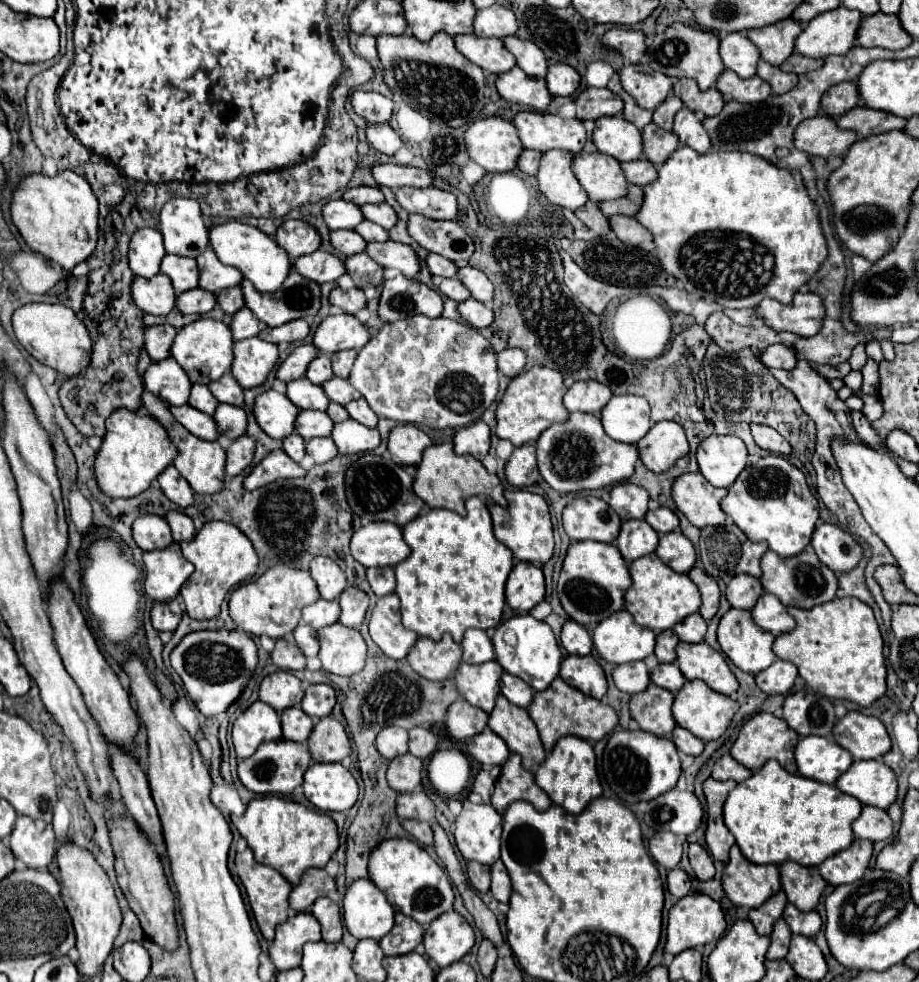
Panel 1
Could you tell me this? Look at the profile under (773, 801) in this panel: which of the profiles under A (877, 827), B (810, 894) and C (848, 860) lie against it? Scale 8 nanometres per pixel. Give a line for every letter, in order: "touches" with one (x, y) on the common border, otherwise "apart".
A: touches (853, 822)
B: touches (798, 863)
C: touches (835, 853)

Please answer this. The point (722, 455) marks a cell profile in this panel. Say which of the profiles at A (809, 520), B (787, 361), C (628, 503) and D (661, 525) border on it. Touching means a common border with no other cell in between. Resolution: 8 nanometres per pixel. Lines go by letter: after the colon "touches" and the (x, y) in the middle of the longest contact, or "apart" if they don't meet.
A: touches (738, 475)
B: apart
C: apart
D: apart

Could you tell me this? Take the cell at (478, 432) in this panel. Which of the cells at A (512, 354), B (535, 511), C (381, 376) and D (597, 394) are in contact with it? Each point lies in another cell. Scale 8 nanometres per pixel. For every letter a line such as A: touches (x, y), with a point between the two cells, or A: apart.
A: apart
B: apart
C: touches (468, 425)
D: apart

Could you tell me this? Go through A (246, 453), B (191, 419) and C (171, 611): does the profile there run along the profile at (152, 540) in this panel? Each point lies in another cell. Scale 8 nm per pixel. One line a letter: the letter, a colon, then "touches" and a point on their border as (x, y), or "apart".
A: apart
B: apart
C: apart

